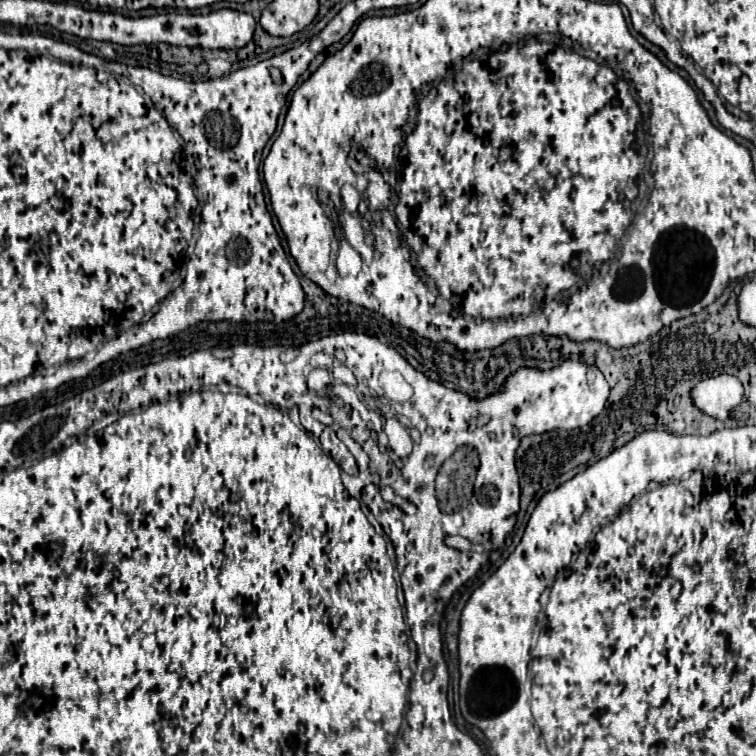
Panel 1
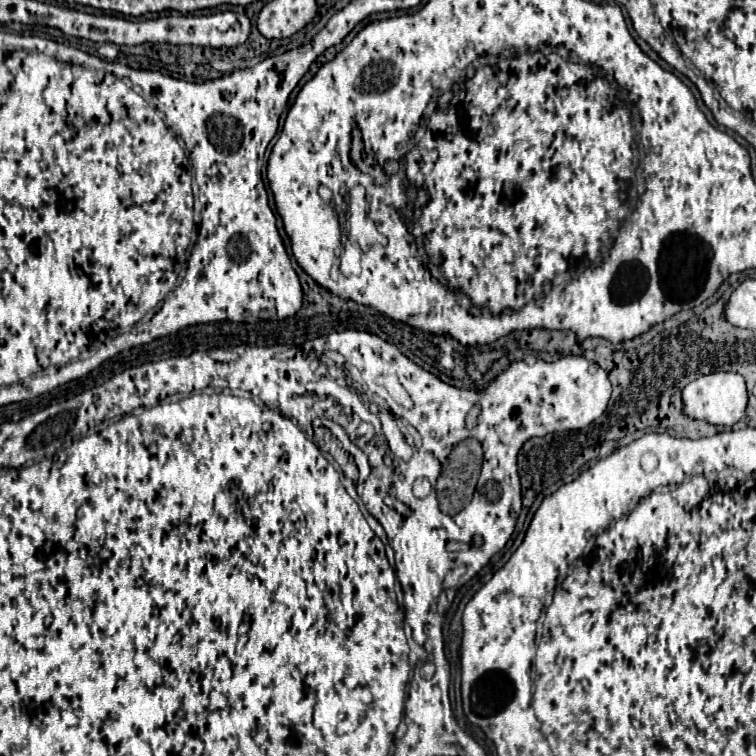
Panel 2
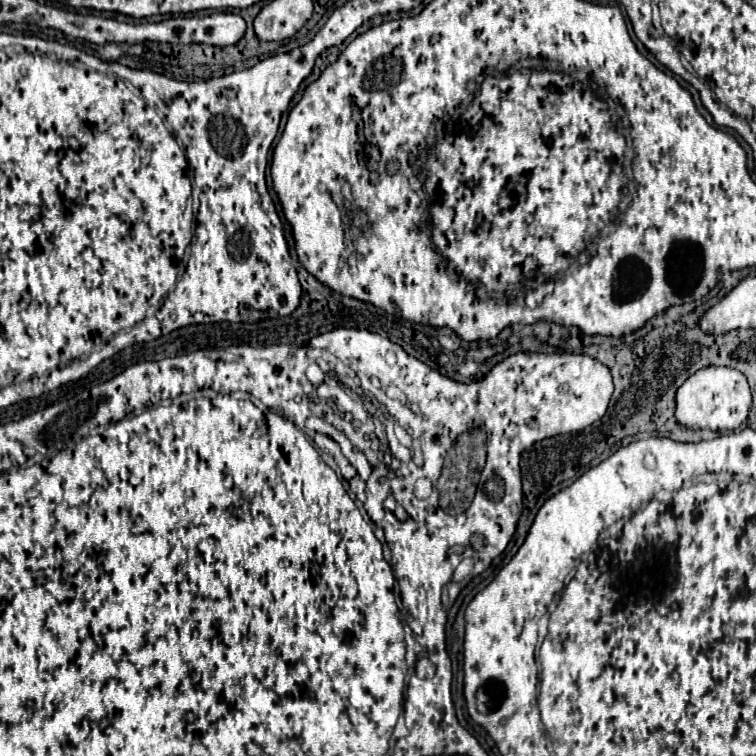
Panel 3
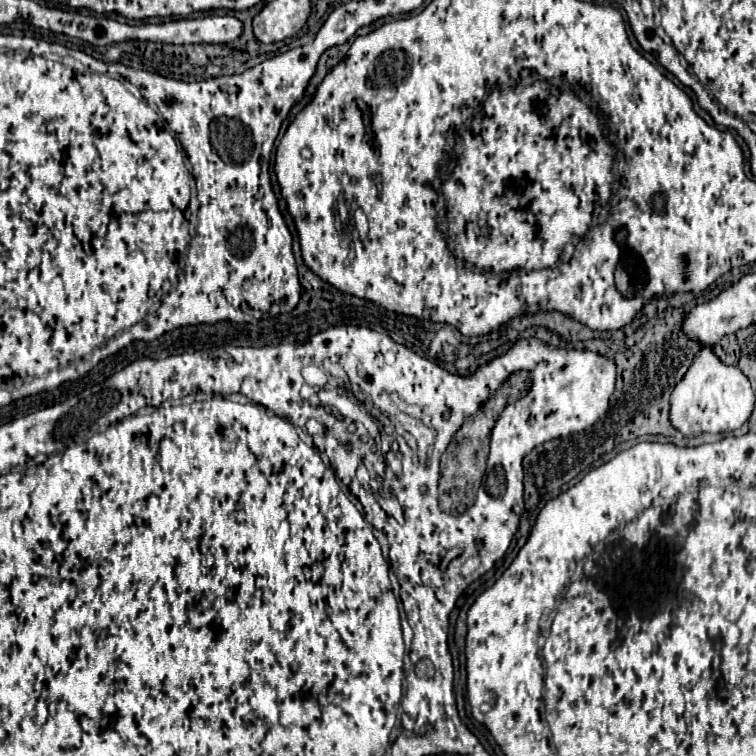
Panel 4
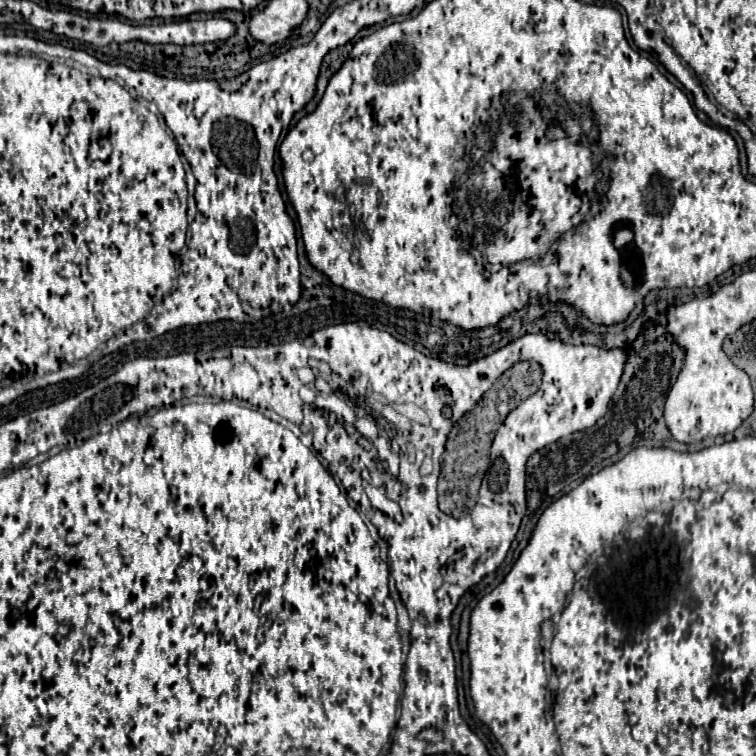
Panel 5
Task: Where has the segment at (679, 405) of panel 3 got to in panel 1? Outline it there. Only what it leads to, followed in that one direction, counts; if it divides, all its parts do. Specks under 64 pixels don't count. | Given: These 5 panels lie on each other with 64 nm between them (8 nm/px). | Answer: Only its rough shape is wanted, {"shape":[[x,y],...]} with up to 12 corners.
{"shape":[[728,374],[692,388],[694,404],[718,420],[728,420],[742,402],[740,380]]}

